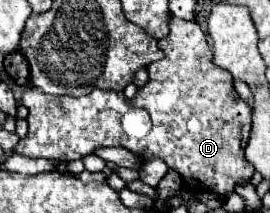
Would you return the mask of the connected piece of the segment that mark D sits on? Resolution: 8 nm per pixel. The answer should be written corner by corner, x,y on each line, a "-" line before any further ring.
178,17
170,19
170,35
158,41
158,49
164,51
160,61
150,63
148,83
136,91
132,99
126,99
124,91
94,89
82,97
70,95
46,95
38,89
28,89
22,97
22,105
28,113
28,137
16,145
16,153
26,157
44,157
62,163
84,159
100,147
124,147
132,151
142,163
150,159
162,159
170,169
178,171
192,191
210,191
218,197
234,193
236,185
246,185
252,179
254,167
244,157
246,135
244,127
252,121
252,109
238,97
232,85
232,75
212,65
212,49
206,35
194,21

